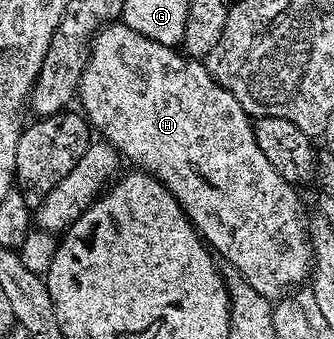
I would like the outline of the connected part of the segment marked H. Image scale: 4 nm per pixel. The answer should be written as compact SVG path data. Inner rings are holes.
M112 23L103 26L89 42L87 62L79 80L77 101L78 104L83 104L81 112L87 118L88 125L102 140L106 141L108 145L114 146L126 160L128 157L133 164L140 165L138 168L142 172L151 174L175 196L177 203L187 212L187 218L195 224L195 230L199 236L220 258L224 257L222 260L226 264L233 266L243 276L245 283L249 283L249 287L253 287L253 291L257 291L257 295L268 299L278 299L292 292L296 287L302 286L308 280L313 269L311 238L308 226L306 224L303 226L303 213L299 210L299 197L295 194L298 193L296 186L290 185L288 181L281 179L281 175L277 175L277 171L273 171L269 159L265 159L261 147L257 147L257 139L253 135L252 118L248 117L246 111L241 107L241 103L237 103L237 99L233 99L233 95L229 91L225 91L225 87L221 87L221 83L217 83L213 79L206 64L202 60L192 59L182 52L179 52L180 54L175 52L179 51L176 51L172 46L153 43L153 39L145 39L145 35L137 35L137 31L133 31L133 27L128 25Z

